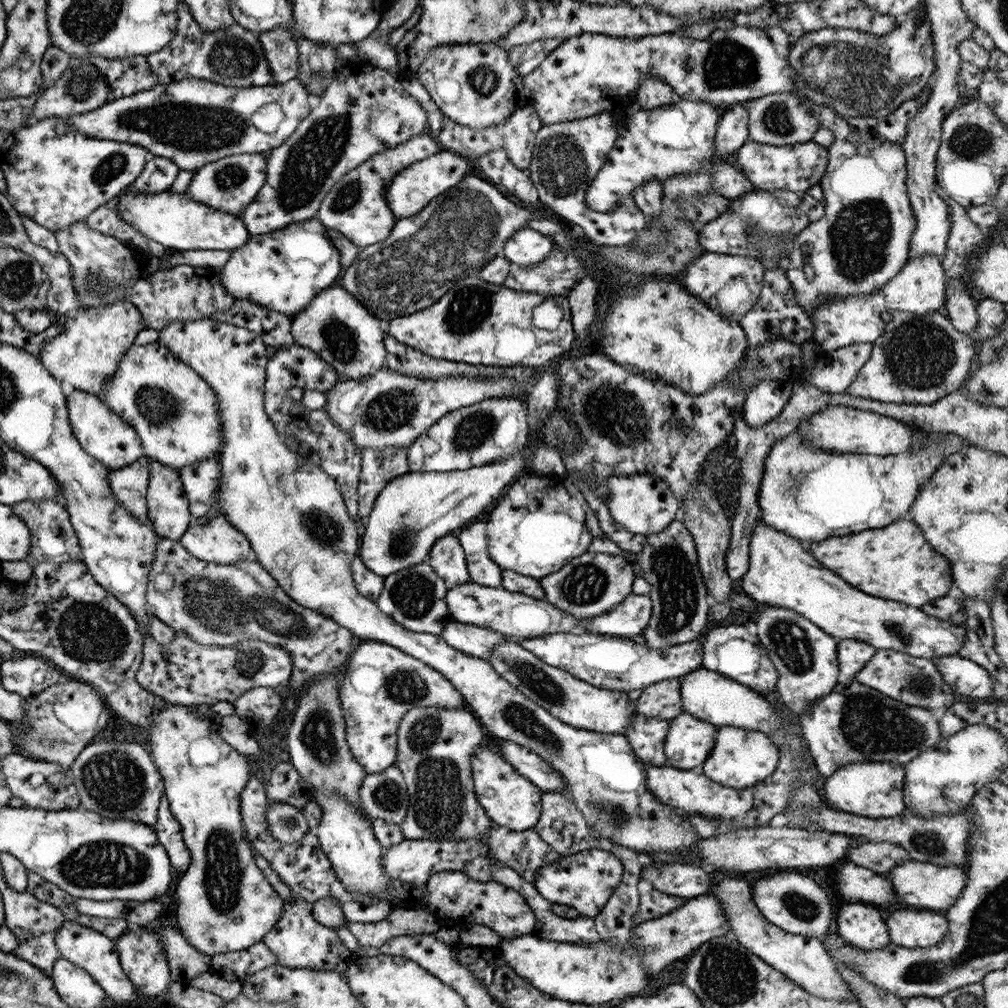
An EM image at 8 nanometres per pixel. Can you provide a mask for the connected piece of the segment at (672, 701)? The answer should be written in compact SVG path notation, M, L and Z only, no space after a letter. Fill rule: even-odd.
M680 678L659 680L643 688L634 701L635 711L647 718L670 721L683 712L680 696Z

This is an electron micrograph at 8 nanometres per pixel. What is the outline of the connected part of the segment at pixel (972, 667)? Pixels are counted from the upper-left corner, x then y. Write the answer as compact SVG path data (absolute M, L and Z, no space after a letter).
M958 654L930 660L953 692L969 698L982 698L983 701L993 694L989 673L975 662Z

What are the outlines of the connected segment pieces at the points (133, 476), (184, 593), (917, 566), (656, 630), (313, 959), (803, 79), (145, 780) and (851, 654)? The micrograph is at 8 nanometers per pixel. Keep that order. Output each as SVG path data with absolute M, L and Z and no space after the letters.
M141 456L127 466L110 469L107 475L114 502L130 512L139 524L149 524L146 518L146 487L149 479L149 461Z
M160 537L159 549L155 550L147 573L145 600L147 613L155 615L168 627L173 628L174 632L185 632L197 644L226 647L257 640L281 647L287 651L293 663L291 676L283 684L287 685L289 693L296 694L301 686L305 688L311 680L345 665L351 654L349 641L352 633L348 632L347 628L339 626L315 610L293 602L293 599L275 583L275 579L255 560L243 560L235 564L213 564L191 556L178 541Z
M897 520L885 528L881 528L879 544L889 544L895 538L899 538L899 550L895 558L889 558L883 554L877 554L871 550L871 530L863 530L851 536L839 536L823 542L812 542L808 552L819 562L823 568L835 572L841 580L851 584L853 588L879 596L885 600L894 600L912 607L920 607L930 600L945 596L953 588L951 579L951 567L943 556L931 550L929 543L921 536L918 526L913 526L911 520Z
M673 519L667 527L644 536L645 543L635 554L642 577L649 584L651 614L641 642L653 649L665 649L699 639L708 628L707 613L711 605L697 567L697 555L691 533L681 521Z
M295 894L291 902L284 902L283 913L275 926L260 940L275 958L275 965L291 969L310 969L315 971L334 971L345 973L348 962L355 956L342 943L333 929L321 926L312 918L307 905Z
M922 6L913 8L901 17L898 24L886 32L876 35L851 28L825 28L801 34L789 42L788 55L785 57L789 67L797 71L797 89L807 100L821 103L833 109L835 115L849 120L851 117L885 117L899 104L914 99L918 104L926 102L931 92L934 70L934 48L931 41L931 26Z
M116 739L88 744L75 756L70 771L81 808L113 820L155 824L163 783L150 752L143 746Z
M851 639L837 640L836 657L838 671L852 678L855 676L855 672L859 672L859 669L863 668L863 664L865 664L875 652L876 648L863 642Z

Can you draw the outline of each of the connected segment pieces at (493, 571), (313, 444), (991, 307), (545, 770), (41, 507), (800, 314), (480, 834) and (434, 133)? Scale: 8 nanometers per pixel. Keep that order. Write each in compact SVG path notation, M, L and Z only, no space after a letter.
M480 518L460 529L455 537L463 549L471 582L497 588L500 586L501 569L487 555L486 535L485 519Z
M291 344L284 349L278 349L268 359L265 368L264 383L264 411L274 430L280 437L292 436L307 446L318 463L324 476L329 475L335 481L336 488L341 494L343 502L347 504L347 514L357 517L357 507L353 503L356 497L356 487L359 482L360 450L351 443L351 438L342 432L336 423L327 415L325 408L308 410L301 402L294 403L286 395L286 390L297 387L305 390L314 390L327 393L340 379L337 372L331 368L328 362L319 359L315 353L308 348Z
M993 298L976 300L975 310L977 326L973 332L967 332L965 335L973 341L973 344L978 345L997 331L997 327L1003 322L1005 312L1003 312L1003 303L993 300Z
M498 740L498 743L501 756L523 778L530 780L541 792L561 792L561 789L563 789L563 778L553 768L549 768L545 760L541 760L539 756L528 748L519 746L514 742Z
M20 501L10 506L13 513L27 525L31 535L28 561L31 562L53 562L61 564L67 560L81 562L79 543L77 535L71 527L67 511L54 501Z
M785 267L764 271L762 287L757 301L755 301L751 309L743 313L738 321L743 333L745 333L745 341L747 341L745 355L751 350L751 345L763 343L763 341L767 341L767 337L771 340L771 335L779 335L779 337L789 339L794 343L801 343L812 338L814 331L814 324L807 317L807 313L795 303L793 287L785 278Z
M413 707L403 712L396 727L396 758L394 765L401 771L407 788L408 807L404 819L399 824L402 838L408 840L430 839L483 841L489 832L492 820L485 814L475 799L471 774L471 756L483 732L478 719L464 707Z
M402 77L399 79L399 83L401 87L403 87L403 90L405 90L409 96L413 96L413 98L419 102L421 108L423 108L429 135L441 145L442 150L461 156L471 163L471 166L474 166L481 154L503 147L503 149L506 150L508 160L519 170L527 171L532 156L535 133L539 130L539 127L543 125L539 117L537 117L537 111L535 111L533 107L522 103L504 120L503 124L497 124L484 129L470 129L454 123L451 119L441 114L441 111L437 109L435 103L431 100L427 90L419 84L416 78Z

